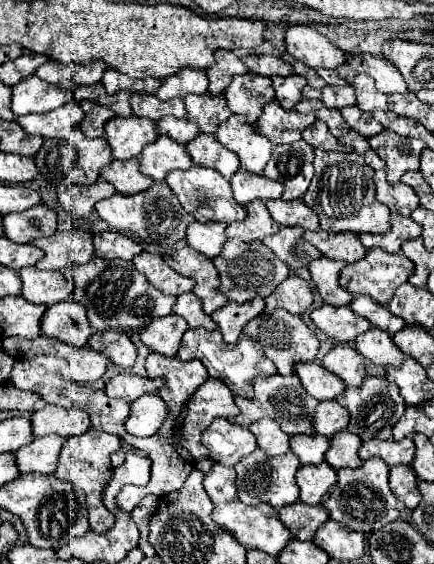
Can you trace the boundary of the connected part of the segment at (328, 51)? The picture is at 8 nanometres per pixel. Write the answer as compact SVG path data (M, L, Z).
M291 26L285 32L287 52L311 68L337 68L347 60L335 44L309 26Z

